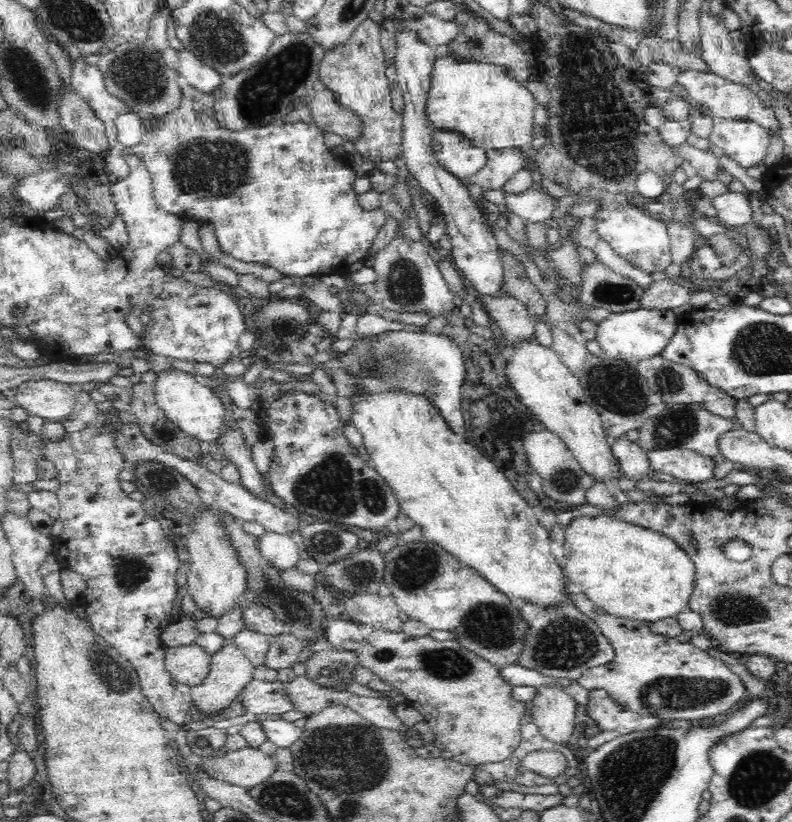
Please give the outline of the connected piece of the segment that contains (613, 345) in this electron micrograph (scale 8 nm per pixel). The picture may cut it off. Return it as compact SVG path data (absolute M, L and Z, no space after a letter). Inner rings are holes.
M638 308L628 312L612 312L596 325L596 342L605 354L629 363L660 354L674 334L677 315L672 310L650 310Z

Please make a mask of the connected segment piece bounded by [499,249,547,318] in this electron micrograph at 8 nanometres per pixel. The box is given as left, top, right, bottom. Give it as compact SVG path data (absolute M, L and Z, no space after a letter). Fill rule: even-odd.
M499 249L499 261L503 268L501 290L518 299L534 318L544 316L547 303L528 278L524 264L514 256L514 252L503 249Z

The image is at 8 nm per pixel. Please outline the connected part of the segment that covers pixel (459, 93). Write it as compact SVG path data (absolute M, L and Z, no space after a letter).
M452 54L435 58L426 98L424 116L433 131L461 134L472 146L486 151L530 147L535 99L502 66L468 62Z

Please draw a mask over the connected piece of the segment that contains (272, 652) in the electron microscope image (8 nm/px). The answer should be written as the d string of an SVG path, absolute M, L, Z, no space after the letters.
M291 632L282 633L270 638L270 644L263 664L272 670L292 668L299 658L303 643Z

